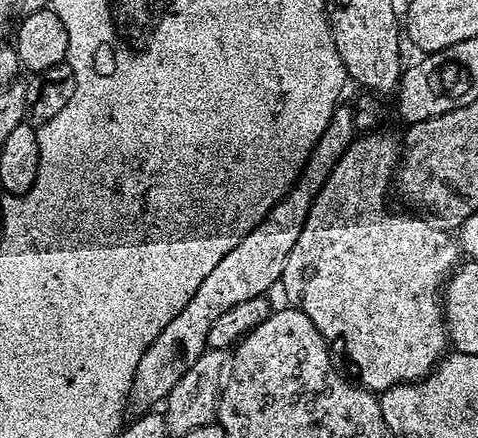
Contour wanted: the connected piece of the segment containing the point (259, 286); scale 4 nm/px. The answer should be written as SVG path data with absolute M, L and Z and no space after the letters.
M338 104L331 123L327 125L327 131L311 151L288 193L275 203L275 207L271 207L269 214L235 248L223 255L223 260L211 270L207 279L203 279L190 302L167 323L151 347L140 357L129 392L128 408L132 414L150 412L164 402L171 388L175 387L187 373L187 369L208 348L207 333L211 331L216 319L238 303L268 294L272 285L276 286L280 282L283 267L287 267L287 255L295 251L295 243L303 232L303 223L307 223L307 215L323 183L327 183L335 163L339 163L343 151L347 151L354 139L353 110L348 104Z

